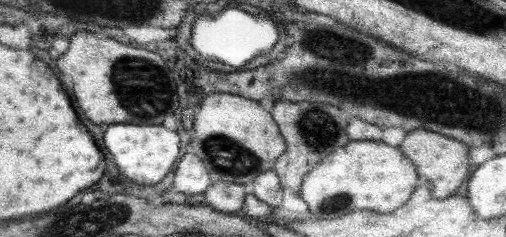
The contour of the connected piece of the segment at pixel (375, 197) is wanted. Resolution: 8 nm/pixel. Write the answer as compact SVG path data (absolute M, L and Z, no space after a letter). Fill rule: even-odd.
M350 140L349 145L337 149L320 165L314 166L302 182L299 195L314 218L331 220L356 210L370 210L375 214L394 213L413 196L418 184L417 167L398 147L383 142Z

